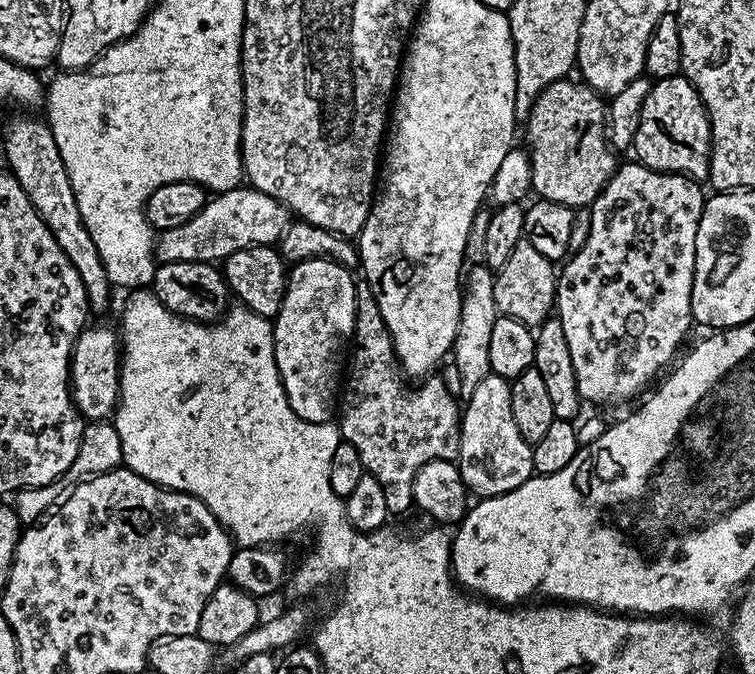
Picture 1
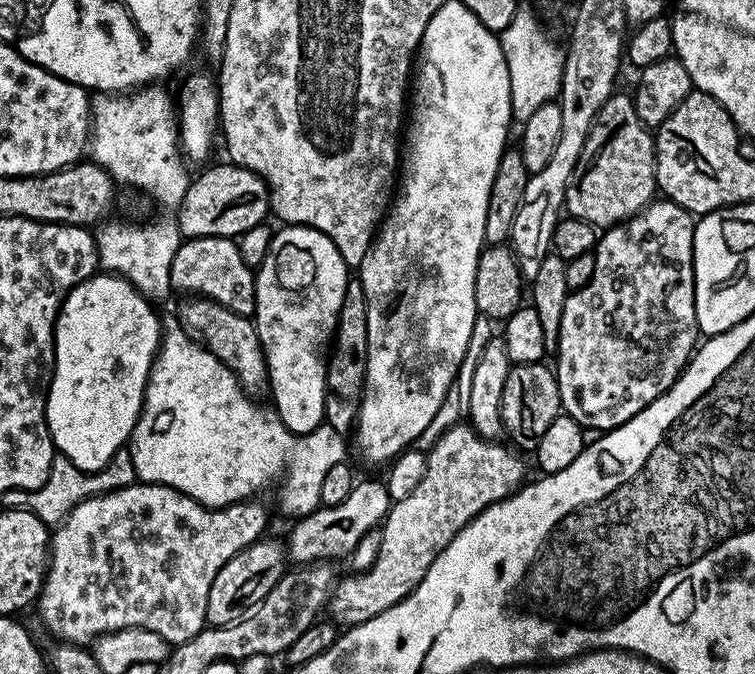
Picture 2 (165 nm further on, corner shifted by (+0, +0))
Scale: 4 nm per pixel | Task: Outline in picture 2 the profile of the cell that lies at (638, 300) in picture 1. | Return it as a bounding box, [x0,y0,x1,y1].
[554,198,701,430]

